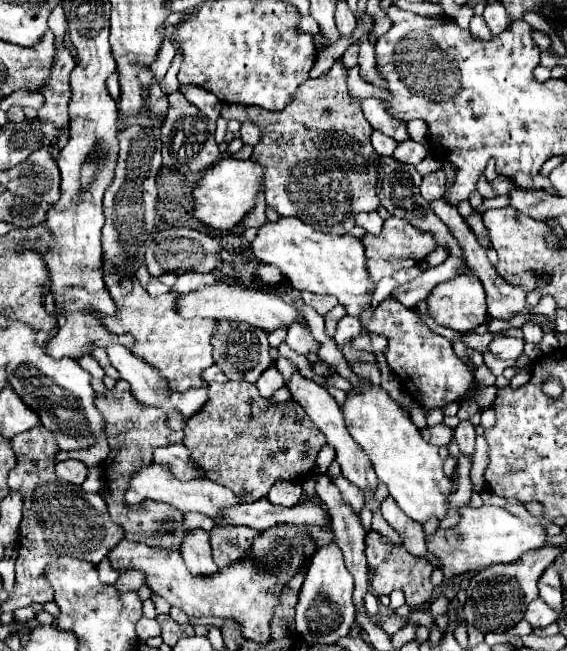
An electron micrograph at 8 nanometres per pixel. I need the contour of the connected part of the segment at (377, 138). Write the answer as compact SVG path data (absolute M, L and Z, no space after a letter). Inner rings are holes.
M374 131L372 133L372 145L374 149L380 153L380 155L392 155L392 151L396 149L396 141L380 131Z

